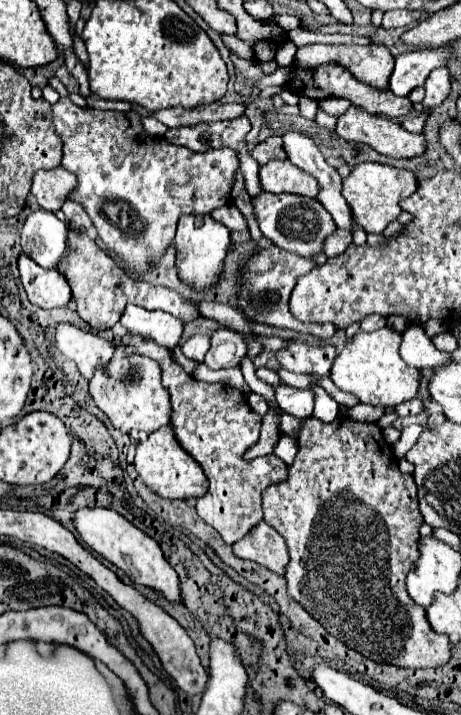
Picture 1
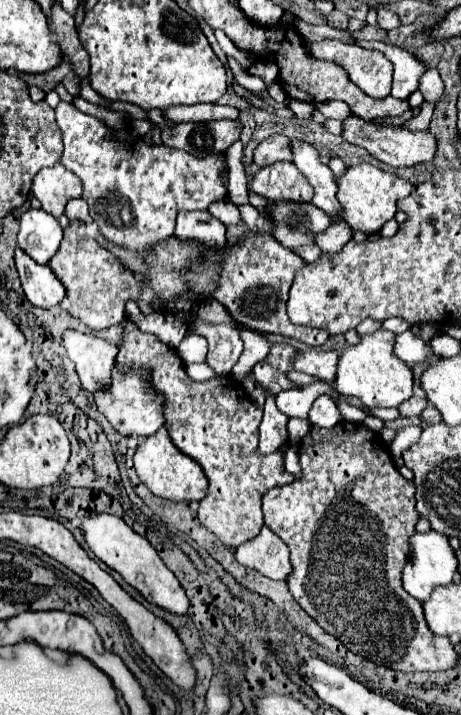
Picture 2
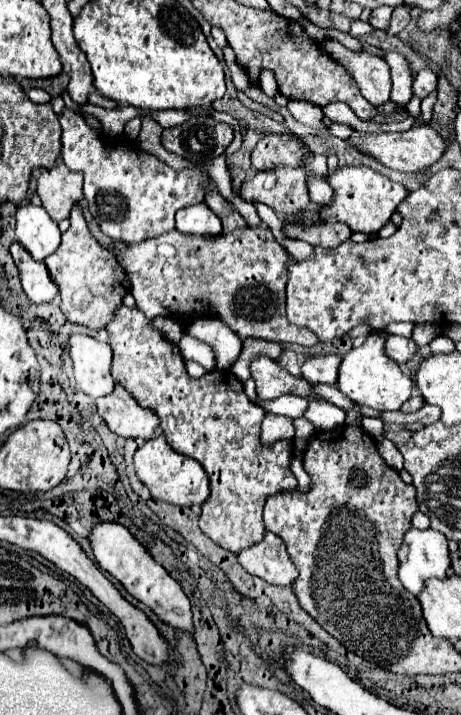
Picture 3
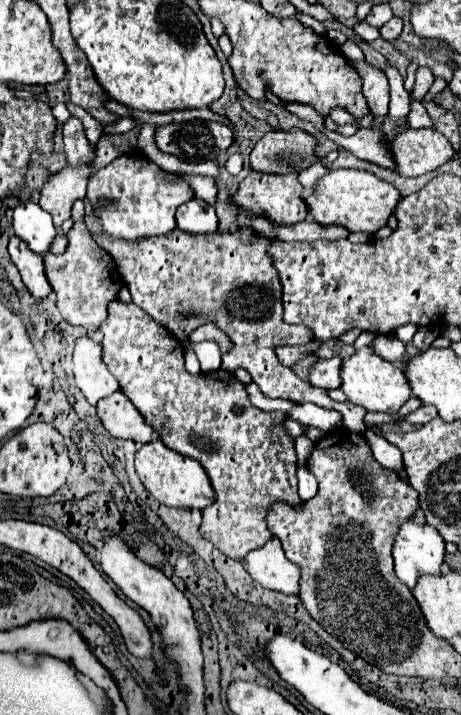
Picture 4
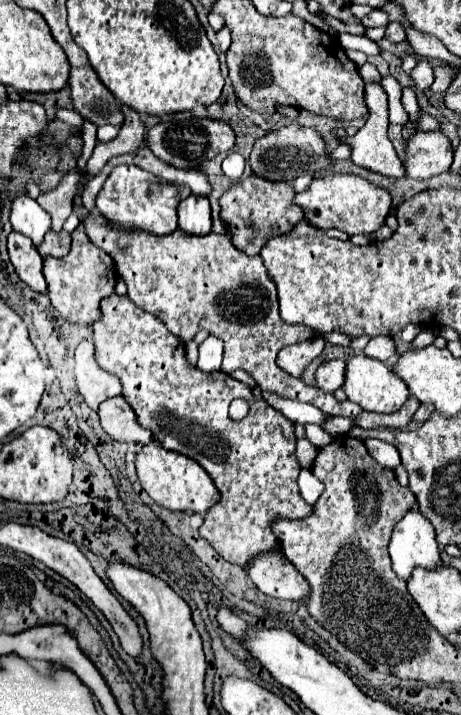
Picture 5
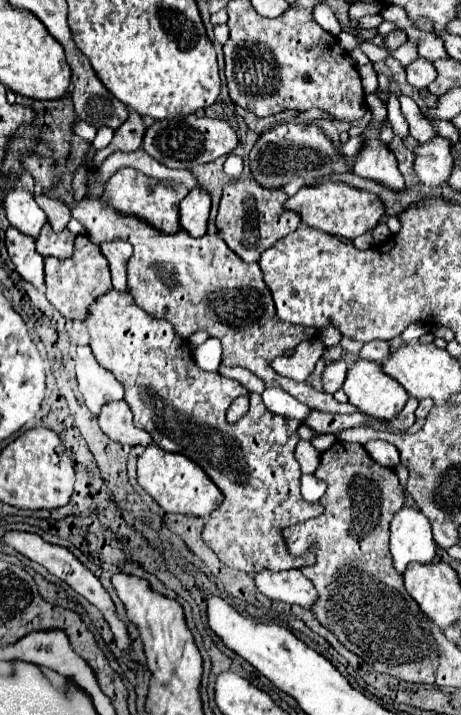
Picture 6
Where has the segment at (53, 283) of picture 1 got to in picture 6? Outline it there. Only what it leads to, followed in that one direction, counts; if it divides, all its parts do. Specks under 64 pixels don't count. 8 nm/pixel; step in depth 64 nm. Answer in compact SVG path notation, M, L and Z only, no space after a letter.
M16 228L6 230L6 250L16 266L16 272L30 284L44 284L44 258L34 248L34 238L18 232Z

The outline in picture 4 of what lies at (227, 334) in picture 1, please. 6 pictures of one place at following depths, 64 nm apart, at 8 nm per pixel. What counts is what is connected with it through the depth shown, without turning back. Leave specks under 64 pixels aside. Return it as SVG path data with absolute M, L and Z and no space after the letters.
M204 324L204 326L200 326L196 332L192 332L192 338L190 338L192 342L204 342L204 340L216 340L218 344L222 344L222 352L228 352L228 348L230 348L230 344L232 342L228 342L228 338L214 326L214 324Z

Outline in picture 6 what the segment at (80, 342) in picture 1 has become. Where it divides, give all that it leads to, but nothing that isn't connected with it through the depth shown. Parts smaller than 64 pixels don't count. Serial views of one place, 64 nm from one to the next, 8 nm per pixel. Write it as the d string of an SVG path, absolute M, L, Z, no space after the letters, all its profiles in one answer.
M90 346L78 348L76 356L76 380L78 388L84 396L84 404L90 408L94 416L100 414L100 408L108 402L122 400L124 390L122 384L116 380L112 372L102 368L94 354L90 352Z

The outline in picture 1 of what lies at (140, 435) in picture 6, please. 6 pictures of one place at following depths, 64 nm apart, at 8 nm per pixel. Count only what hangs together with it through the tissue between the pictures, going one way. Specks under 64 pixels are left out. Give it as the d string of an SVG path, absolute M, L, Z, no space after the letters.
M122 346L116 348L108 368L104 368L104 372L96 372L90 382L90 394L112 426L124 434L130 430L154 432L170 422L170 396L160 384L160 366L152 358L136 354L128 356Z

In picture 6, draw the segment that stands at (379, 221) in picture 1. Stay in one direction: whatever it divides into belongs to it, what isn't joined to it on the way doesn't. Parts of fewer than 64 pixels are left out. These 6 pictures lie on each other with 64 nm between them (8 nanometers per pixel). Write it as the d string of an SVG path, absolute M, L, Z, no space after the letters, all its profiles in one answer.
M338 182L304 186L298 190L298 194L286 200L284 208L300 214L302 222L306 222L310 228L322 230L332 236L342 236L348 240L354 240L362 236L364 232L370 232L378 224L378 220L384 216L384 206L376 194L362 192L362 190L350 188L346 184L338 184Z

